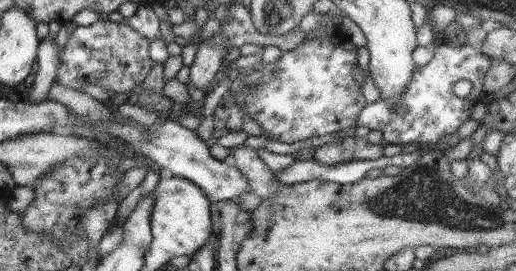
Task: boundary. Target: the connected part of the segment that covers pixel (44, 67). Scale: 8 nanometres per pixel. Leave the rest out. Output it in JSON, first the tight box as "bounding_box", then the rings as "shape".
{"bounding_box":[24,35,59,105],"shape":[[[47,35],[39,40],[35,55],[35,77],[30,89],[26,90],[24,102],[37,105],[47,100],[47,91],[54,84],[57,67],[59,65],[58,47],[54,37]]]}

